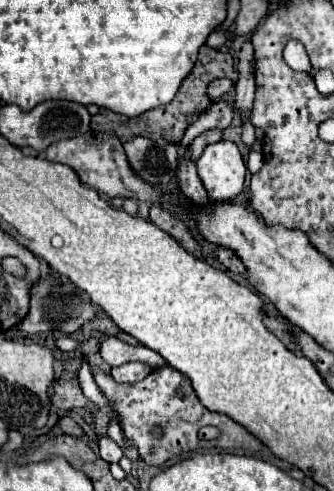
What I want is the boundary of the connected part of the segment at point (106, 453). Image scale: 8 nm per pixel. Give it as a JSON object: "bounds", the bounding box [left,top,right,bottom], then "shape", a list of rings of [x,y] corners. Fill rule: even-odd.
{"bounds":[99,436,123,464],"shape":[[[103,436],[103,438],[99,440],[99,456],[101,456],[105,462],[113,464],[113,462],[119,462],[119,458],[123,456],[123,452],[121,452],[121,448],[119,448],[109,436]]]}

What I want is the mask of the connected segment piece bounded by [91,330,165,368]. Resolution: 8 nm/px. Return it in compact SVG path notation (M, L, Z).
M99 330L91 332L91 336L99 340L99 354L109 366L119 366L119 364L133 362L133 360L145 362L151 368L165 366L165 360L159 354L145 348L145 346L131 346L131 344L121 342L121 340L113 340L111 336L107 336L107 334L99 332Z

